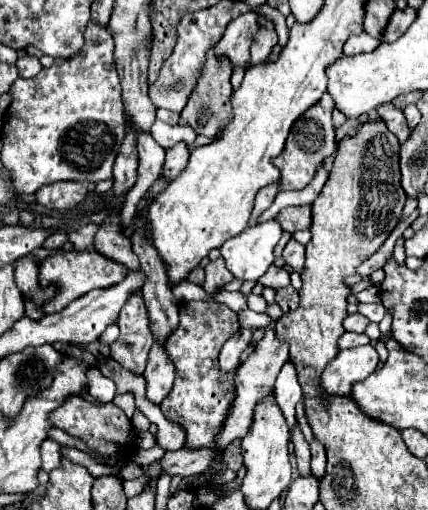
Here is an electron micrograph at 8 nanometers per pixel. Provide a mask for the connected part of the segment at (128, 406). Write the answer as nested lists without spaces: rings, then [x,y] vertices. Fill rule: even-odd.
[[[128,392],[119,395],[116,394],[113,403],[124,410],[124,413],[126,414],[126,416],[128,416],[128,418],[132,418],[135,412],[135,398],[132,393]]]

